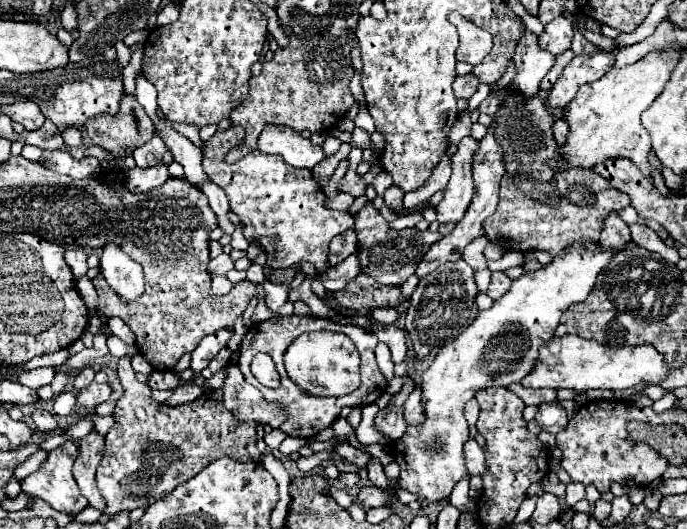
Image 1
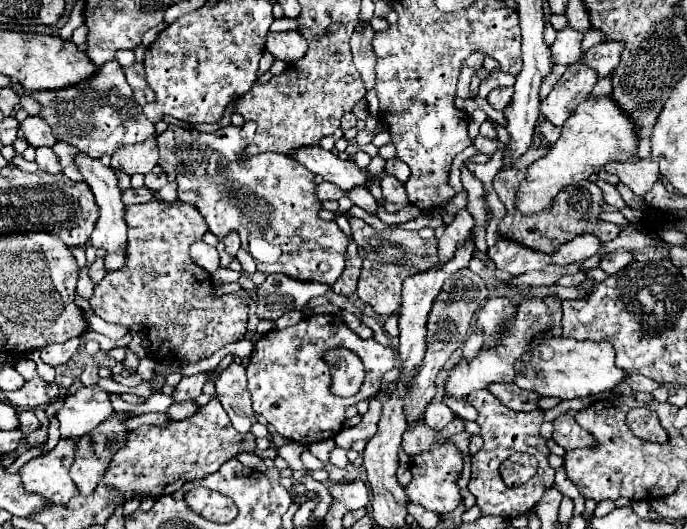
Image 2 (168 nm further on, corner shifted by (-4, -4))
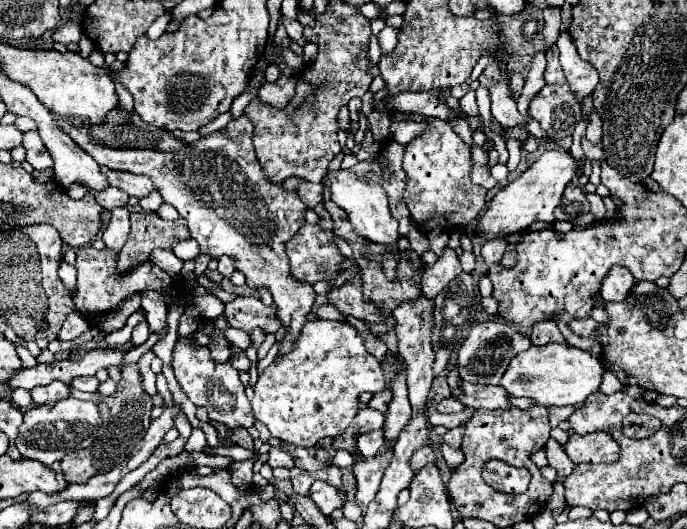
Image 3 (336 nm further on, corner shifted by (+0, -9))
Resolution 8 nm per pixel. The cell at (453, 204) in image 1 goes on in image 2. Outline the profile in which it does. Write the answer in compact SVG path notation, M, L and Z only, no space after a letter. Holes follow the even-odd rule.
M467 210L457 212L455 220L445 228L443 236L439 238L439 262L445 264L445 260L451 260L451 256L455 256L455 248L459 242L467 240L471 236L471 228L473 228L473 218Z

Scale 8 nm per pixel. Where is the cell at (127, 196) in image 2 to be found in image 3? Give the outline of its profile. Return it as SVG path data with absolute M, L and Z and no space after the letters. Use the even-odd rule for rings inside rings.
M117 207L111 211L111 225L103 229L101 239L105 241L107 249L113 253L119 253L127 241L129 235L129 209L127 207Z

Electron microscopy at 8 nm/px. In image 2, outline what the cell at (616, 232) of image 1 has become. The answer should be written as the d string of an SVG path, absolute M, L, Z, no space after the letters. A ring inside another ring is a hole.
M615 250L615 252L609 252L609 254L603 256L601 268L605 270L607 276L613 276L613 274L617 274L619 270L623 270L625 266L629 266L631 262L633 262L631 250Z

